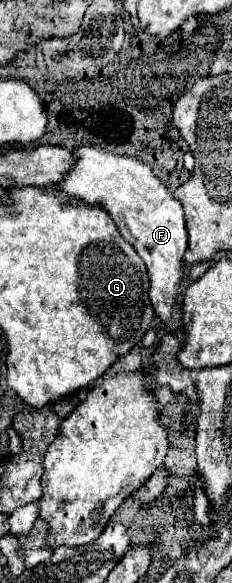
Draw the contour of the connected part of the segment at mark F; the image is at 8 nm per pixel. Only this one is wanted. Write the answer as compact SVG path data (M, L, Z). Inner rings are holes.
M77 147L73 149L75 161L73 167L67 171L67 177L63 177L61 183L55 183L57 189L61 189L65 195L81 199L89 205L99 205L103 207L111 219L115 221L119 233L127 239L127 243L131 243L137 251L137 255L143 259L147 273L149 273L149 299L153 303L153 309L157 313L157 317L161 317L161 321L167 325L167 329L175 331L181 329L181 311L177 307L177 299L179 299L179 285L181 279L185 277L183 273L183 253L187 249L187 229L185 229L185 219L183 219L183 207L181 203L173 197L173 193L155 177L153 169L139 161L139 159L131 159L131 157L123 157L123 155L115 155L115 153L107 153L95 147ZM175 317L177 321L171 323L169 319Z

